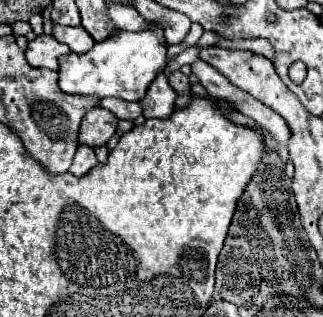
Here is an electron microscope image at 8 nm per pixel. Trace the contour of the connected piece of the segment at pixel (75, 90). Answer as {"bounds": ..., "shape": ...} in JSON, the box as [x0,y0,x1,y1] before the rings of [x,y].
{"bounds":[59,23,167,101],"shape":[[[149,23],[141,33],[113,31],[105,41],[95,43],[89,53],[69,53],[59,61],[59,87],[73,95],[99,95],[121,97],[125,101],[139,101],[145,97],[147,87],[167,67],[167,41],[159,23]]]}

